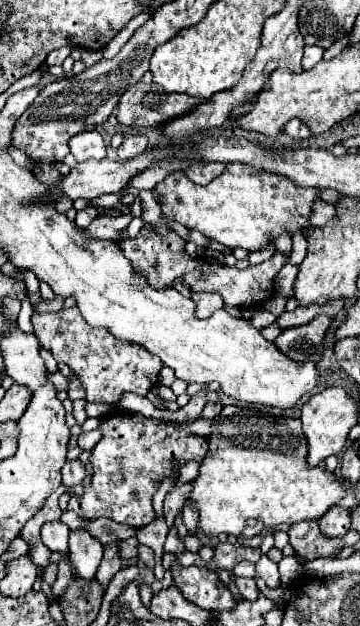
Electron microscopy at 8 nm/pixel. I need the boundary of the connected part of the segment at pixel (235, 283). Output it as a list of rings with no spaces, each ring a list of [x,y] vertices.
[[[143,228],[133,240],[123,240],[119,246],[123,254],[131,260],[133,268],[139,270],[151,282],[153,288],[163,290],[169,288],[173,280],[183,280],[193,292],[217,292],[223,296],[227,306],[237,306],[237,308],[265,304],[275,292],[275,278],[279,270],[289,262],[289,256],[275,252],[273,258],[269,258],[267,262],[247,266],[243,270],[239,270],[237,266],[221,266],[205,258],[191,258],[185,252],[185,240],[181,240],[175,232],[169,232],[167,236],[157,236],[149,228]]]

